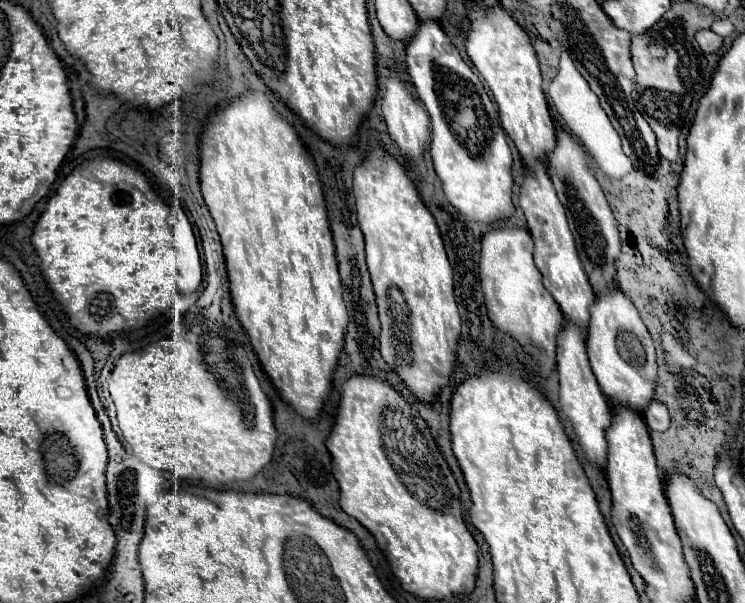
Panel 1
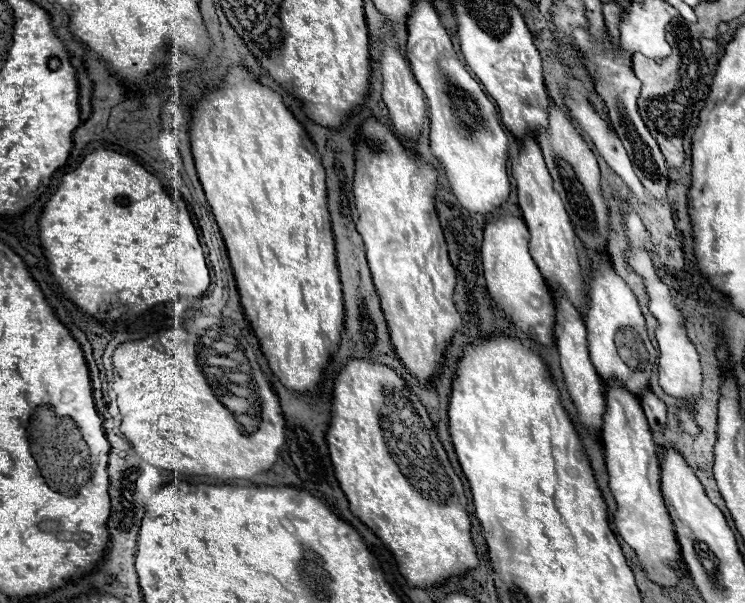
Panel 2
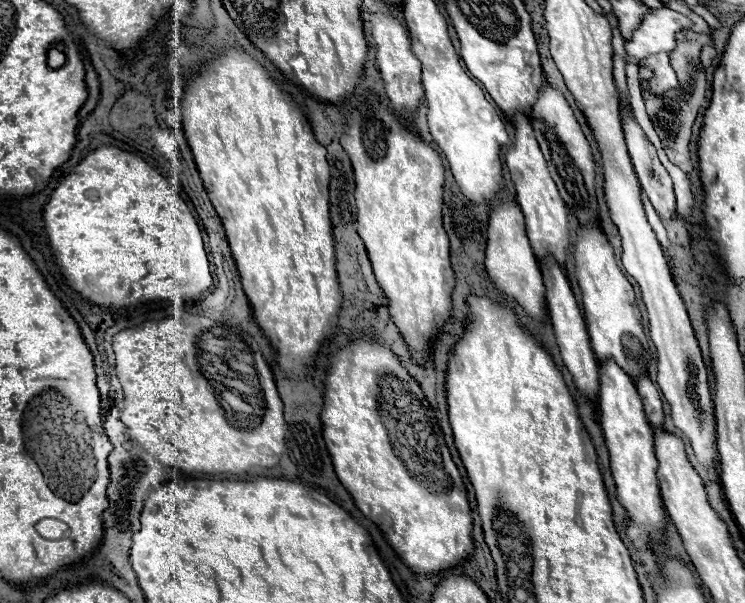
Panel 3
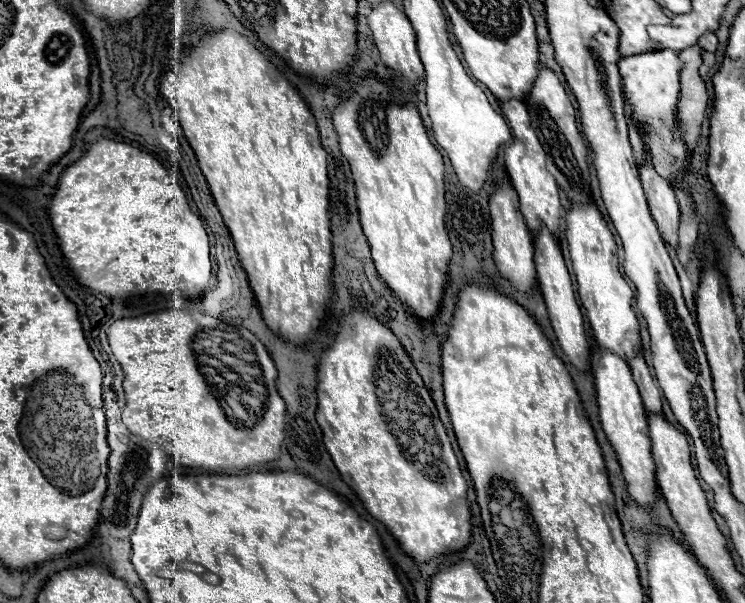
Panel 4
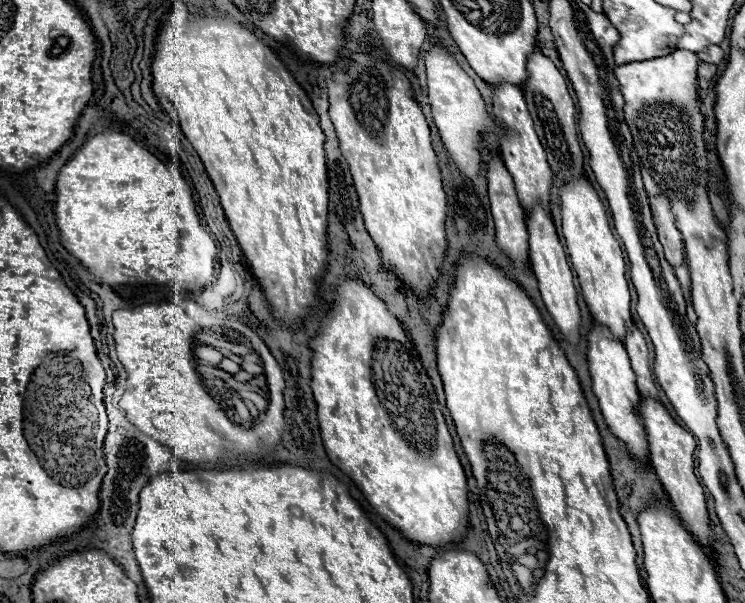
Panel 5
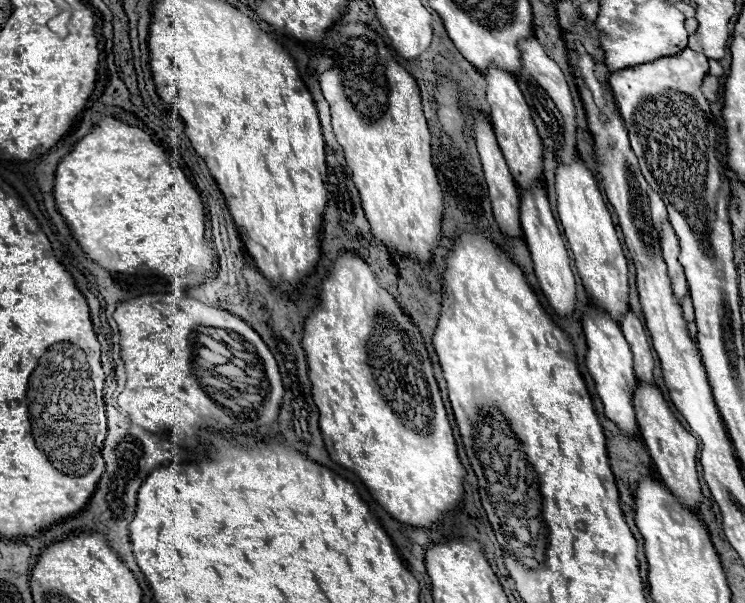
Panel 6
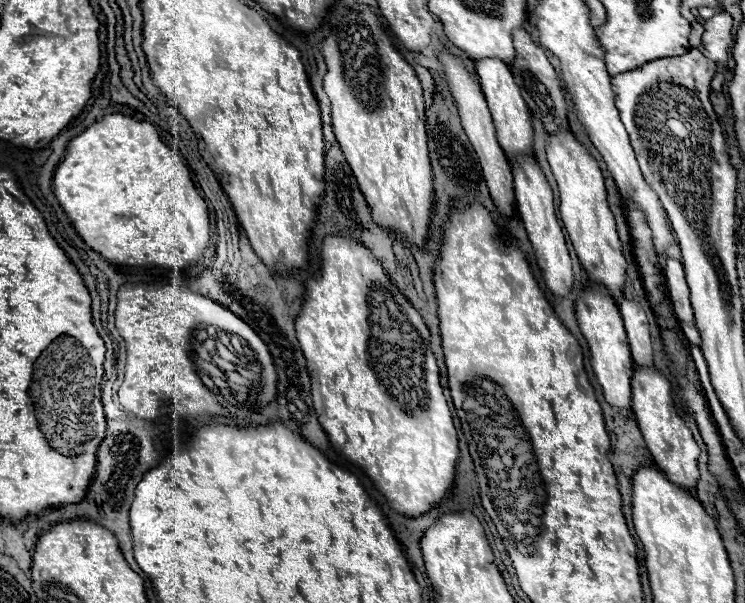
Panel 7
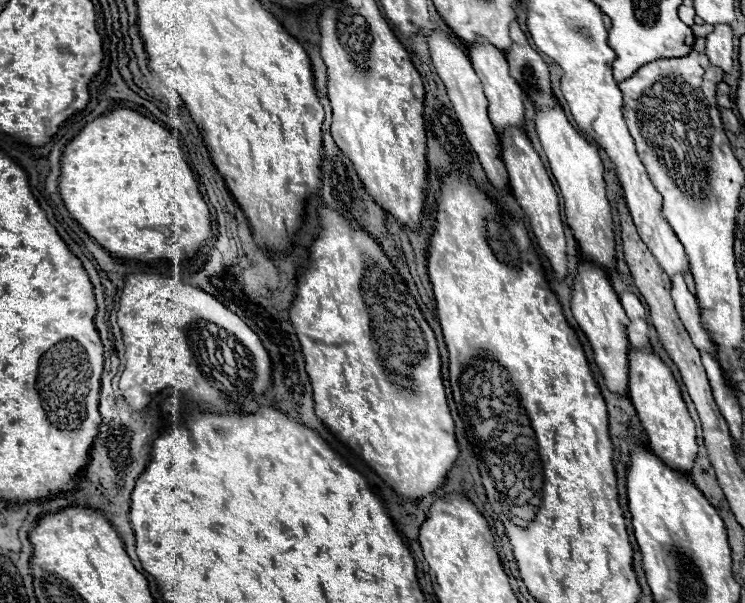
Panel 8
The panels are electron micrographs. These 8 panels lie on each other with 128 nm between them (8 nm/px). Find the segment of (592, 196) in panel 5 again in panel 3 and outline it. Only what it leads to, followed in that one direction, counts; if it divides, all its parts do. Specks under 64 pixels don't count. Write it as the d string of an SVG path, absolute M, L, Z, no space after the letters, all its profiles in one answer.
M580 228L574 246L576 246L576 250L574 250L576 276L578 276L578 284L582 288L584 318L586 318L592 350L594 350L600 364L604 364L608 360L616 360L616 364L632 380L638 380L642 376L640 372L646 372L646 370L638 368L636 362L626 358L626 354L622 350L622 342L620 342L622 334L626 334L626 332L634 334L640 340L646 340L644 338L644 328L642 328L640 308L638 308L638 302L636 302L636 296L634 296L634 288L626 280L626 276L620 272L620 268L616 264L616 258L614 258L614 250L612 250L610 242L606 240L606 236L600 228L592 228L592 230Z

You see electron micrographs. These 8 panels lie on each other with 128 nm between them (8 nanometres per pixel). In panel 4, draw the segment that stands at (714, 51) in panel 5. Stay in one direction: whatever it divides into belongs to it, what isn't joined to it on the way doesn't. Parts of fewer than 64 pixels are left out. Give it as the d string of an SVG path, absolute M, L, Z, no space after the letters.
M706 32L706 34L702 34L702 36L698 38L698 44L700 44L700 48L706 50L706 52L716 52L718 40L716 40L714 32Z

